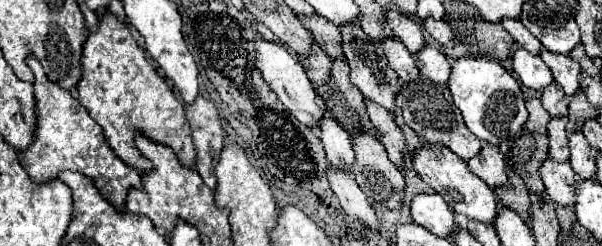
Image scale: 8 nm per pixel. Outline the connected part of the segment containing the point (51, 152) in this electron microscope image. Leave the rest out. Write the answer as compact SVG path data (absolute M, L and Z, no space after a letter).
M29 56L27 64L31 72L35 74L35 100L37 100L37 130L35 130L35 140L27 152L19 154L23 160L23 166L27 174L31 176L33 182L45 184L49 180L55 180L63 170L79 172L87 178L93 180L97 190L111 200L111 204L119 210L125 208L125 198L131 188L143 188L141 176L137 170L125 166L109 148L105 142L101 128L97 122L87 114L87 110L79 104L79 100L59 88L57 84L51 84L41 68L41 64Z

